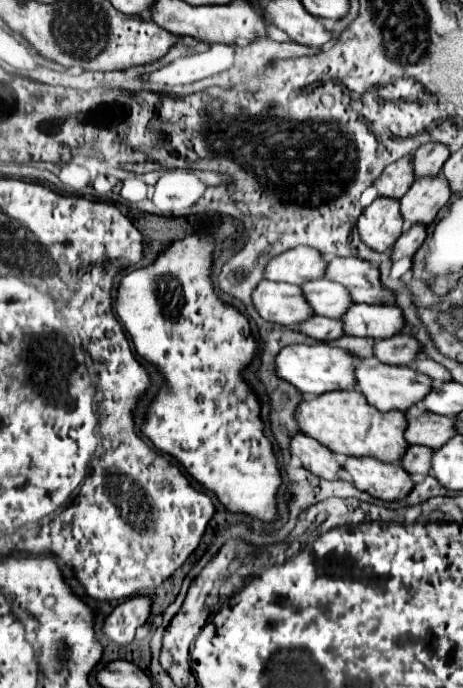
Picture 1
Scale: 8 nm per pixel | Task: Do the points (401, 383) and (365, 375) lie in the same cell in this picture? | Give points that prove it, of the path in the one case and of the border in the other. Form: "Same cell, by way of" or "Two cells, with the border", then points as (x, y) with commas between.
Same cell, by way of (383, 380)

